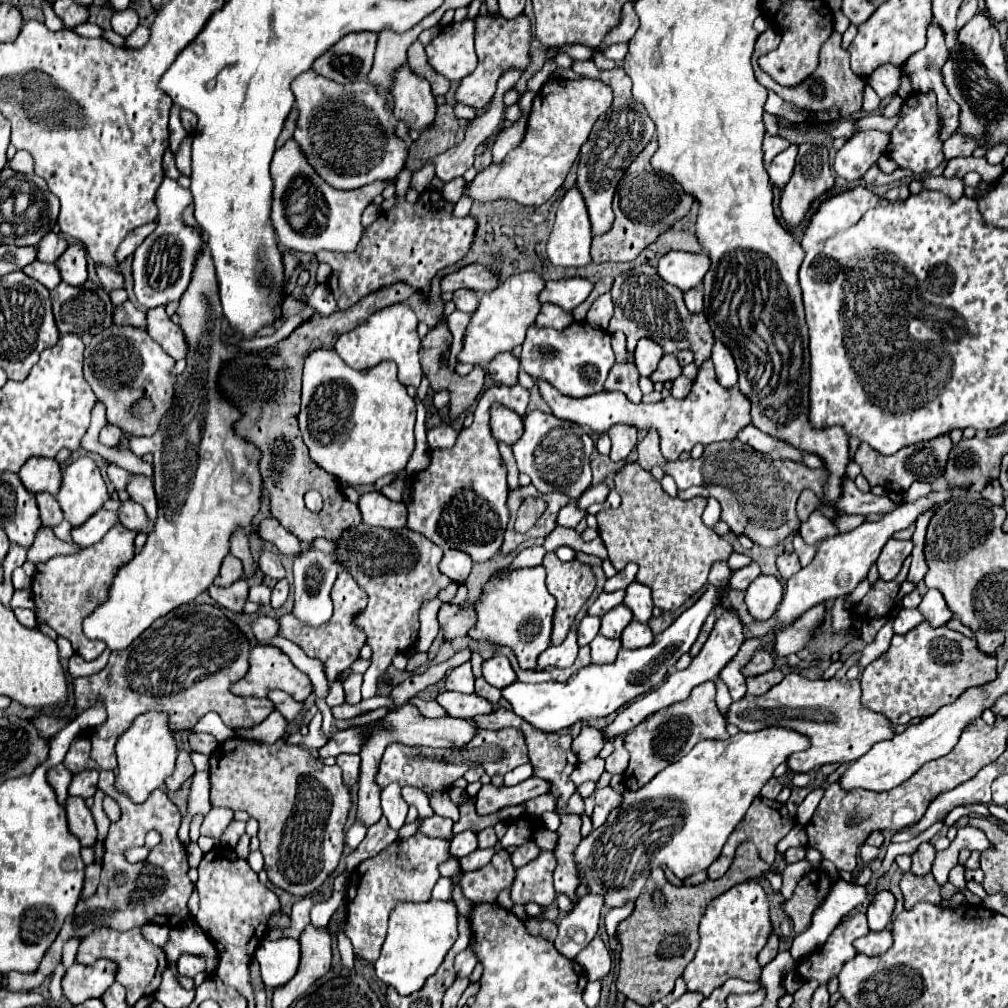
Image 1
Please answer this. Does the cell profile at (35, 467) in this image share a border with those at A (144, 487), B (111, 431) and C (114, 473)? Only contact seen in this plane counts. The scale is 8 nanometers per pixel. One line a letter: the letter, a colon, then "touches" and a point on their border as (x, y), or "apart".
A: apart
B: apart
C: apart

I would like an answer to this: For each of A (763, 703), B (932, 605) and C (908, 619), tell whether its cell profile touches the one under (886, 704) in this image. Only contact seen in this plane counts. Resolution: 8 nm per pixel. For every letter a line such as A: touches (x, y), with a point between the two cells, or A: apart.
A: touches (868, 708)
B: touches (933, 626)
C: touches (911, 629)

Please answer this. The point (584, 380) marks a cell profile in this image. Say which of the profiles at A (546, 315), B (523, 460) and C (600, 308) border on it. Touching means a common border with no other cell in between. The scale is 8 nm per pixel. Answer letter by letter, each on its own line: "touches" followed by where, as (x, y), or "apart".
A: touches (551, 327)
B: apart
C: touches (595, 326)

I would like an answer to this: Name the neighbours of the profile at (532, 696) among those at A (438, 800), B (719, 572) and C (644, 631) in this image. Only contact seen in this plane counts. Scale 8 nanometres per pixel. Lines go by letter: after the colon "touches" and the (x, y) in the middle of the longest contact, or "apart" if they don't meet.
A: apart
B: touches (714, 585)
C: touches (641, 647)

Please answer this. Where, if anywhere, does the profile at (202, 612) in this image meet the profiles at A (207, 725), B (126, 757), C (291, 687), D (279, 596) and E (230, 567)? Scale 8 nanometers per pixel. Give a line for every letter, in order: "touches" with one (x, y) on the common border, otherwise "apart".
A: touches (218, 715)
B: touches (132, 723)
C: touches (242, 678)
D: apart
E: apart

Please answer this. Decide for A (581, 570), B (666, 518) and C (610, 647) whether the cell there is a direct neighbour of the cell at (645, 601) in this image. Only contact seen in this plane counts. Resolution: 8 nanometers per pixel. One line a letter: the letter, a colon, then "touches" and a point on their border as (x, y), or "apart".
A: apart
B: touches (649, 588)
C: apart

